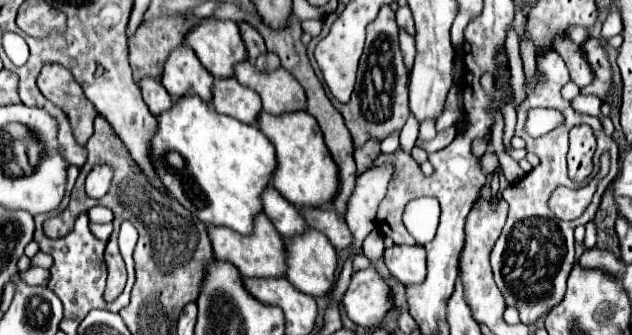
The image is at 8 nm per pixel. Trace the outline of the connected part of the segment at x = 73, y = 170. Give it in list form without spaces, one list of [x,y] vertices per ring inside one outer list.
[[[73,165],[69,166],[69,168],[67,170],[67,184],[66,184],[65,196],[61,203],[61,207],[63,209],[57,209],[56,212],[61,212],[61,211],[65,210],[65,207],[67,207],[67,205],[69,204],[70,194],[71,194],[71,191],[75,185],[76,178],[78,177],[79,172],[80,172],[80,168],[75,167]]]

